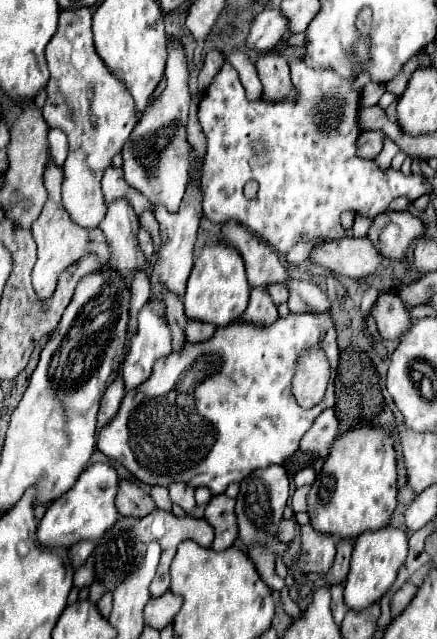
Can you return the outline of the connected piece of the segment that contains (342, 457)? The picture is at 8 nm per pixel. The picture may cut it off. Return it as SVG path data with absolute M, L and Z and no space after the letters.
M361 424L341 434L331 444L329 456L323 462L315 488L311 488L307 514L317 532L341 538L357 538L365 530L379 530L389 524L397 502L395 496L397 496L397 470L395 470L393 438L381 428Z

